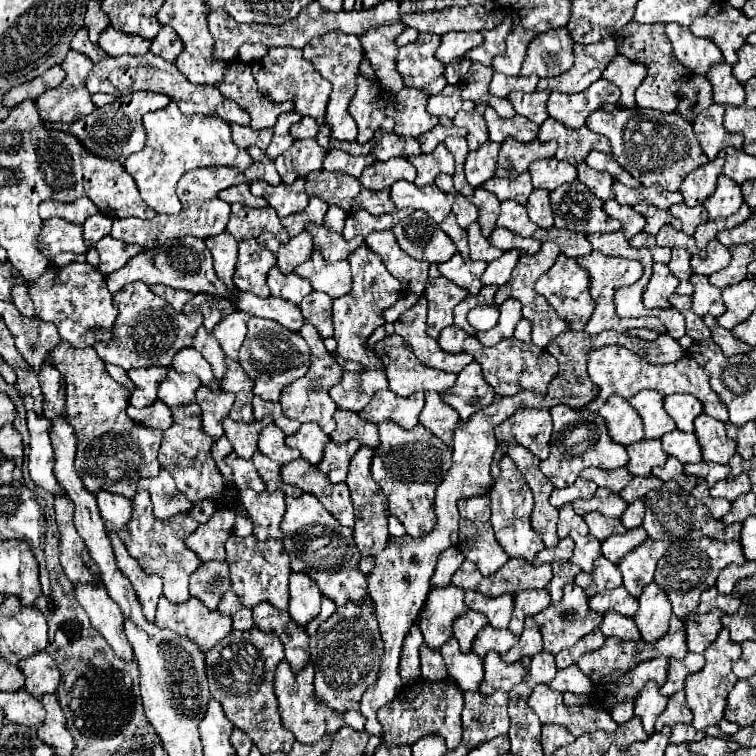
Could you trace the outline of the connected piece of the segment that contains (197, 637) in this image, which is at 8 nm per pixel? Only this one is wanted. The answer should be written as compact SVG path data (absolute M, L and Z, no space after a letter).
M162 596L158 602L156 624L194 640L202 652L208 652L232 630L230 616L218 610L208 610L198 598L190 598L182 604L170 604Z

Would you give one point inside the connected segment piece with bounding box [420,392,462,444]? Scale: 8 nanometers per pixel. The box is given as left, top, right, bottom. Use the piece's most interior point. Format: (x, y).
(442, 420)

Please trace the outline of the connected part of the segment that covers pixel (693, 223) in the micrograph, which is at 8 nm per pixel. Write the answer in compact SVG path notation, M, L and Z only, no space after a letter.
M682 202L682 204L670 206L670 212L682 222L682 232L686 232L688 236L694 234L694 230L696 230L698 224L702 224L702 222L708 220L708 214L706 214L706 208L704 208L704 206L694 206L694 208L690 208L690 206L686 206L686 204Z

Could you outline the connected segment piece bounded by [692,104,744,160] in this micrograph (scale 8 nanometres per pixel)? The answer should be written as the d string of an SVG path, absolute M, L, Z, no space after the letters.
M712 104L704 112L700 112L692 122L694 134L700 142L700 148L708 156L708 160L714 160L718 152L724 148L742 149L743 147L742 134L728 134L722 126L722 118L724 118L724 106Z

